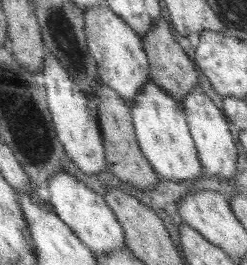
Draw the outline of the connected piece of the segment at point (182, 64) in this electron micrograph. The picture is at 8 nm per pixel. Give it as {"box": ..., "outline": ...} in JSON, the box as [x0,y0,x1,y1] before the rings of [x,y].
{"box":[142,17,198,103],"outline":[[[160,17],[156,25],[142,37],[142,42],[150,66],[151,81],[167,92],[175,101],[182,103],[198,82],[193,60],[188,57],[182,46],[173,37],[169,24],[163,17]]]}

